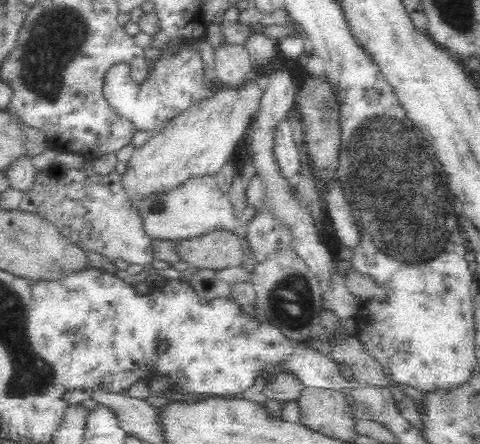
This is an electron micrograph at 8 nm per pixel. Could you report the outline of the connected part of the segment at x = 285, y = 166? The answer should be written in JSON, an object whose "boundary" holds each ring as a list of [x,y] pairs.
{"boundary":[[[281,123],[278,126],[278,135],[275,139],[276,158],[278,158],[278,164],[282,168],[283,176],[289,180],[297,180],[298,173],[302,171],[302,163],[298,161],[300,159],[300,151],[298,151],[298,145],[294,143],[294,135],[292,135],[292,129],[288,123]]]}

